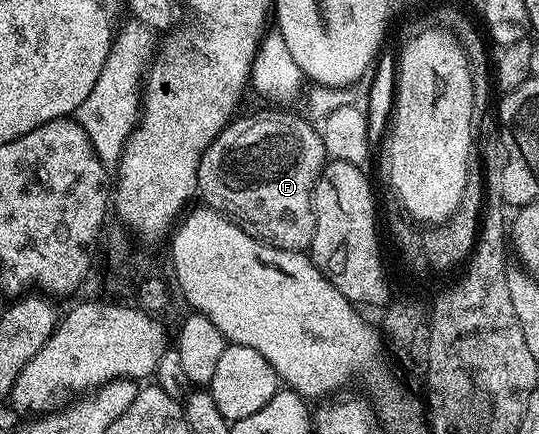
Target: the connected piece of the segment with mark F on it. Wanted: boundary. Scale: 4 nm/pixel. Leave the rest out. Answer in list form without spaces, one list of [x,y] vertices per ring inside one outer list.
[[[281,107],[267,108],[267,113],[255,117],[231,120],[213,143],[204,151],[198,168],[199,198],[203,197],[209,208],[215,209],[236,222],[248,235],[252,235],[274,249],[287,249],[293,253],[309,250],[316,231],[314,214],[314,188],[322,168],[326,166],[326,148],[322,134],[294,111]]]

